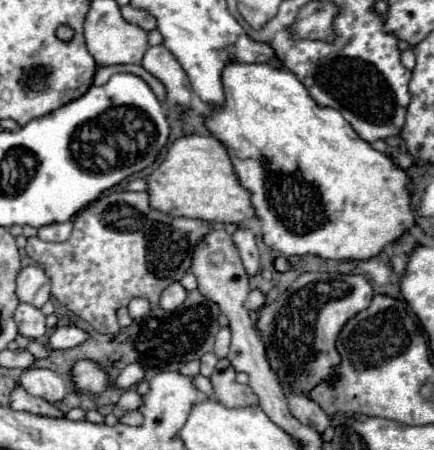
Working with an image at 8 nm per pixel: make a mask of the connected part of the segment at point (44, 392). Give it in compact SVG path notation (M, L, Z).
M26 369L18 381L30 395L58 403L68 393L68 383L52 369Z

